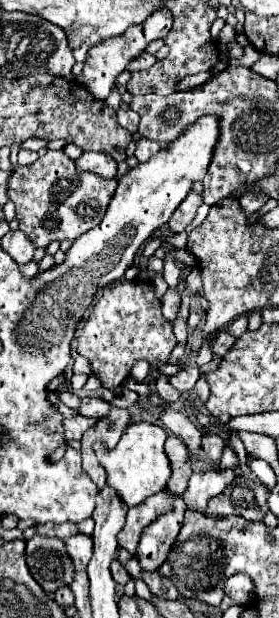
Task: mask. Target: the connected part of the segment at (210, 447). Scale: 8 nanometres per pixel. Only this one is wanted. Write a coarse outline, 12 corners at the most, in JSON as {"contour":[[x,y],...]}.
{"contour":[[205,436],[201,448],[219,464],[225,442],[219,436]]}

